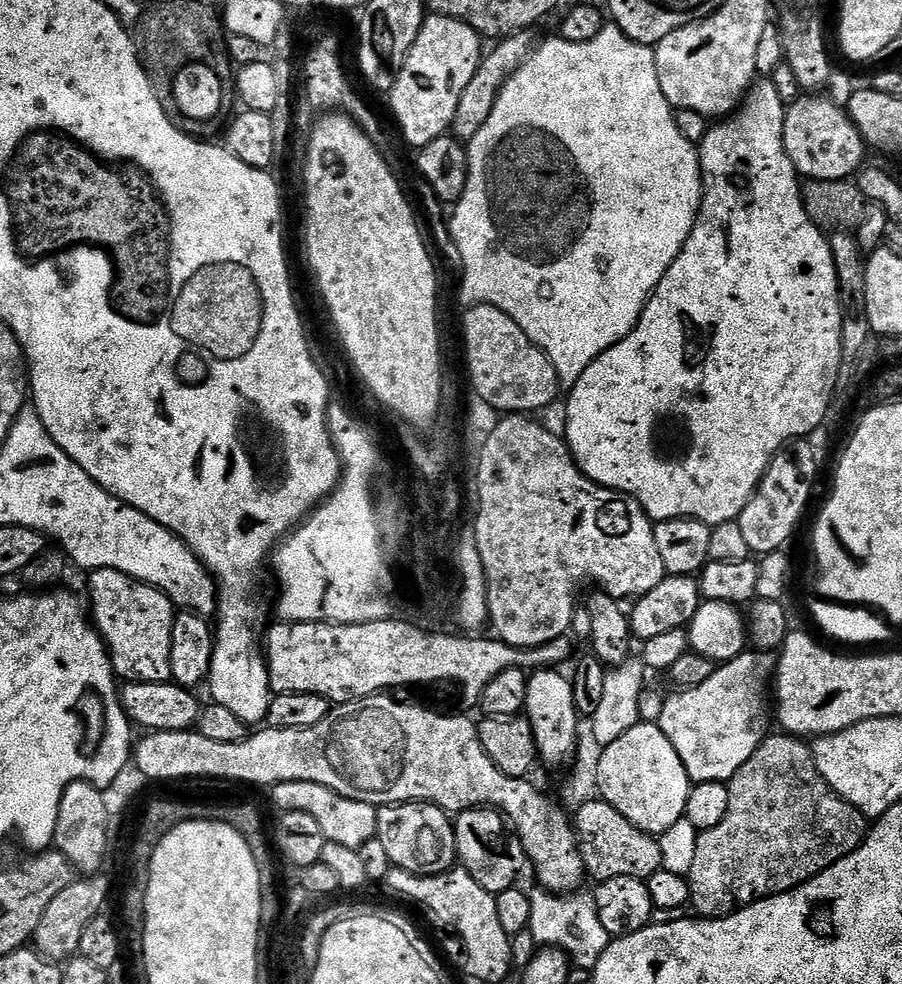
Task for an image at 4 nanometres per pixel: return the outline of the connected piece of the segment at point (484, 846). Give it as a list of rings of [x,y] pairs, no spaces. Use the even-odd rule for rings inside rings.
[[[487,806],[468,808],[455,817],[454,827],[459,867],[465,868],[470,878],[482,886],[482,890],[495,894],[513,887],[519,881],[516,879],[519,878],[520,871],[526,868],[524,848],[519,839],[510,834],[505,817],[497,809]]]

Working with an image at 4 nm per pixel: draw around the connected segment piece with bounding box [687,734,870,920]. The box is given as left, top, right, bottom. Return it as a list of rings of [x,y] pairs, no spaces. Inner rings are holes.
[[[787,734],[772,735],[765,735],[764,740],[758,746],[758,750],[754,750],[750,762],[746,762],[746,766],[742,766],[742,770],[735,772],[731,780],[727,781],[730,806],[726,818],[722,818],[722,822],[718,822],[718,826],[701,832],[698,838],[698,847],[694,849],[694,866],[690,866],[687,878],[690,894],[692,895],[691,907],[693,909],[696,907],[700,911],[697,913],[701,917],[718,920],[722,916],[729,916],[731,912],[737,912],[739,908],[750,906],[754,902],[766,899],[768,896],[777,896],[783,892],[794,890],[805,884],[807,880],[812,880],[818,874],[822,874],[822,870],[834,866],[834,862],[838,862],[849,856],[854,850],[858,850],[858,846],[864,843],[864,838],[868,834],[869,821],[854,806],[850,806],[850,802],[843,800],[826,782],[826,778],[822,778],[811,747],[803,739],[794,736]]]

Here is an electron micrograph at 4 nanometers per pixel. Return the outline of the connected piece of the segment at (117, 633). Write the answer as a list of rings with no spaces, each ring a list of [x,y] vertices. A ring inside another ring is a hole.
[[[98,568],[89,576],[92,576],[88,580],[87,600],[90,619],[104,640],[108,657],[112,659],[112,671],[124,682],[169,683],[171,630],[178,613],[172,599],[152,584],[144,584],[118,570]]]

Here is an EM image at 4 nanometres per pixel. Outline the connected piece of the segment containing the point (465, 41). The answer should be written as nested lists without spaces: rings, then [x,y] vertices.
[[[429,15],[398,74],[390,93],[392,112],[400,123],[400,132],[416,150],[426,147],[434,138],[445,135],[454,122],[454,110],[462,90],[478,70],[482,59],[482,37],[470,25],[449,16]]]

